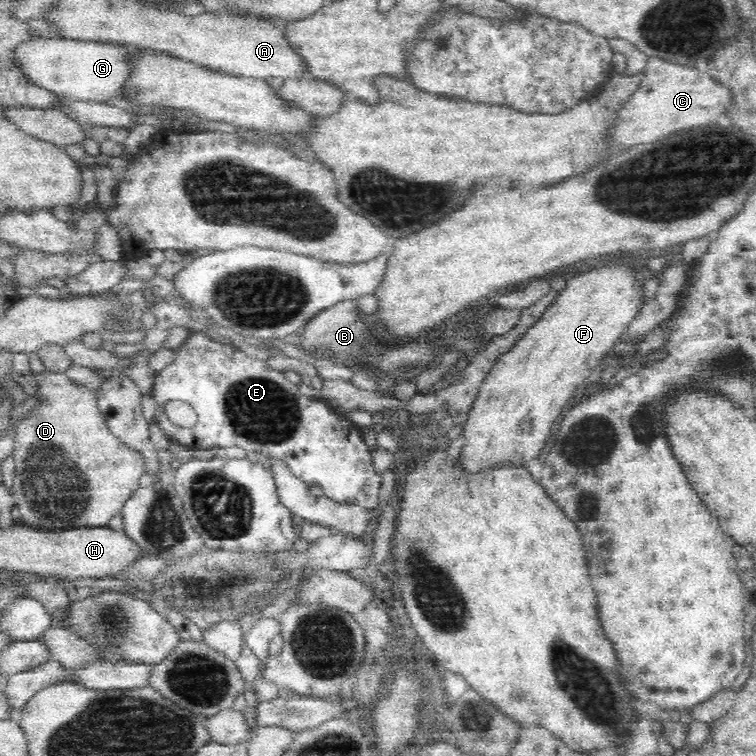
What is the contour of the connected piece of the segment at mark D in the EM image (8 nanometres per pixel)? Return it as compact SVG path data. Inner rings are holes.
M48 370L36 375L36 394L34 396L26 395L24 400L40 400L30 412L24 413L13 426L13 443L14 450L11 453L14 456L14 480L11 487L11 492L16 501L16 516L17 520L26 525L38 527L40 529L50 529L53 531L61 531L62 529L71 529L76 527L106 527L110 519L119 515L125 502L132 496L132 493L139 488L139 478L143 475L144 463L142 457L134 451L124 447L122 443L116 438L116 435L110 431L110 427L106 424L106 419L100 411L98 405L98 397L94 389L88 388L76 380L72 380L68 374L54 373Z

